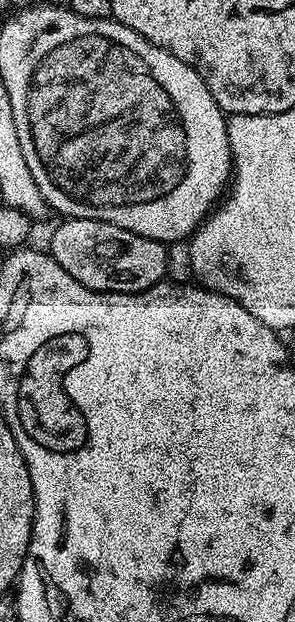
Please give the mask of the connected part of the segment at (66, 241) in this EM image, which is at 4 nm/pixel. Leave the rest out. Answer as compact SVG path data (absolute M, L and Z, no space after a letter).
M69 217L61 220L61 225L52 233L52 246L50 252L56 262L78 283L95 289L97 293L140 293L151 285L157 285L165 280L168 269L168 253L159 241L151 241L137 233L126 231L114 223L95 221L94 219L82 219L81 217Z

